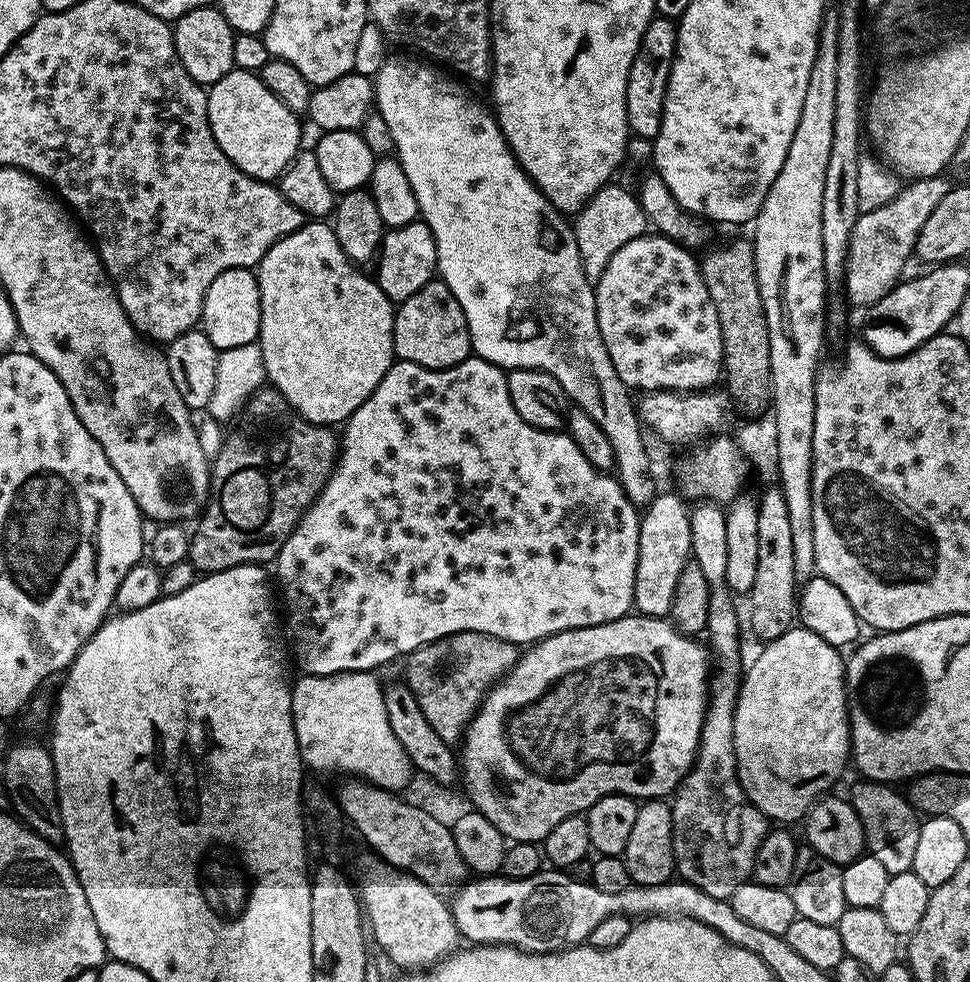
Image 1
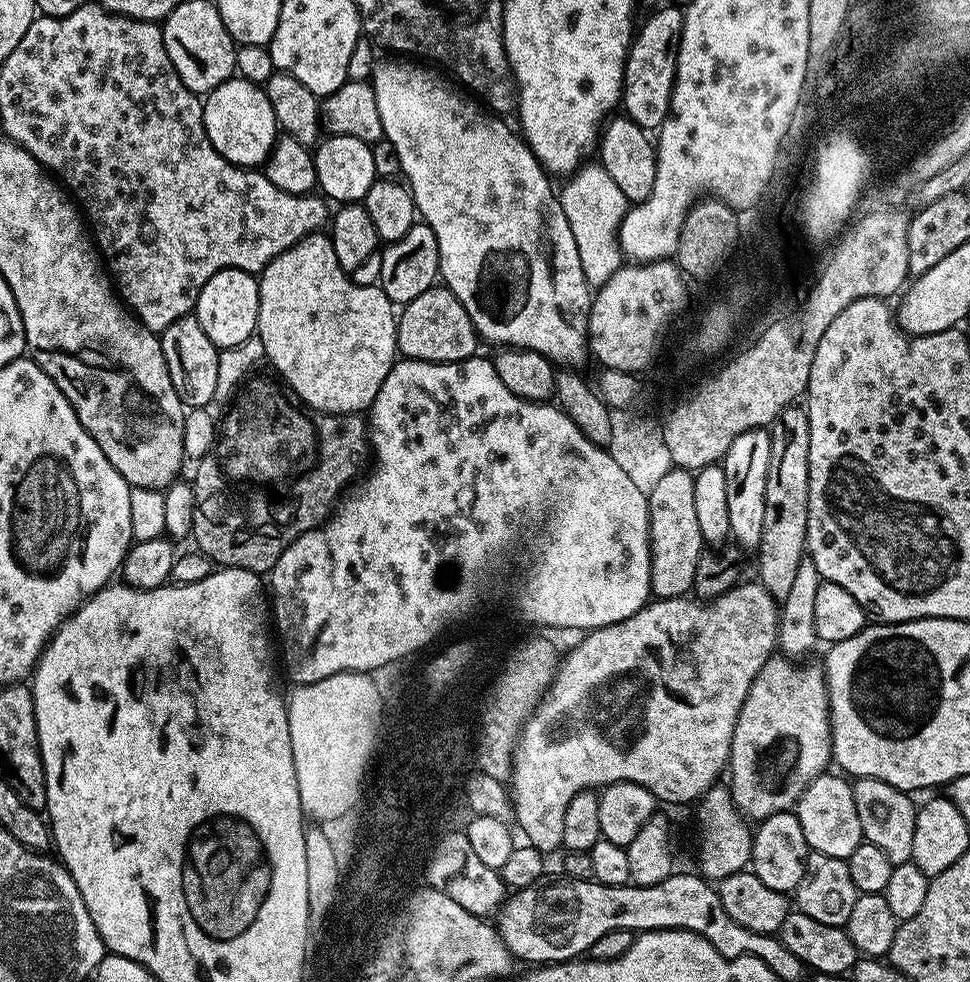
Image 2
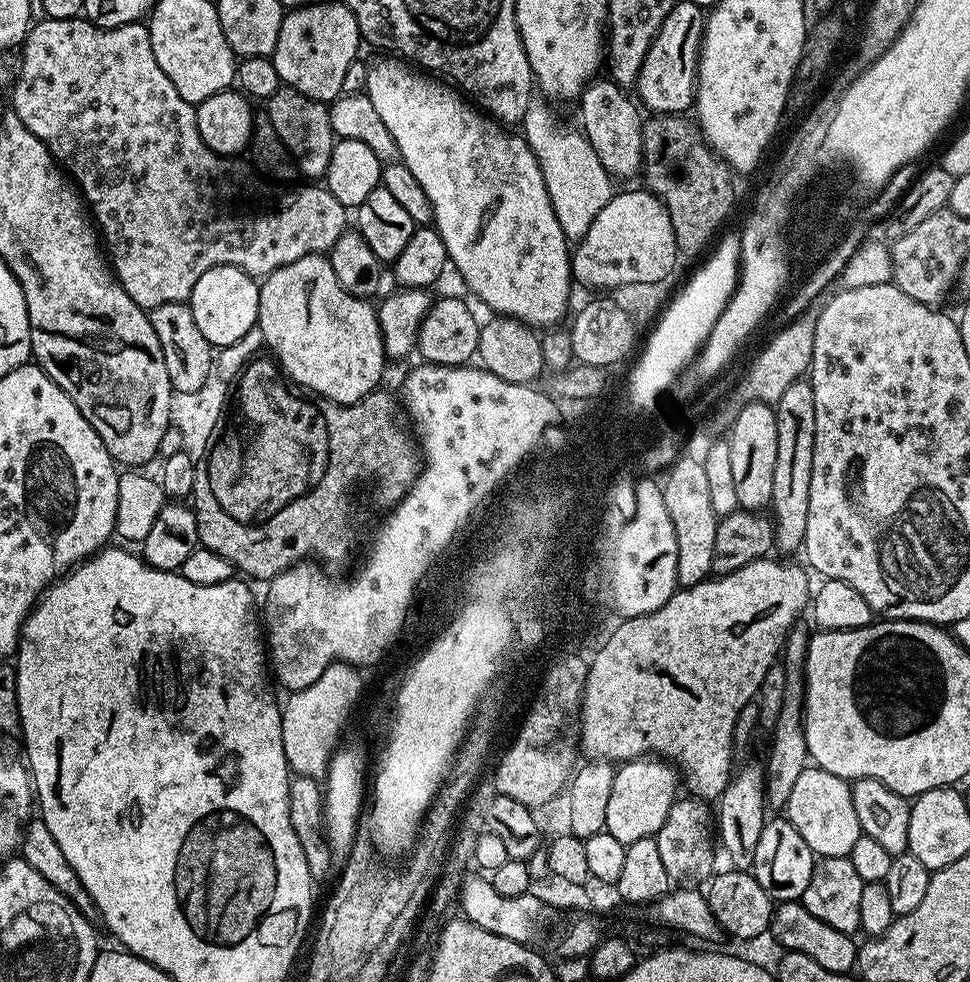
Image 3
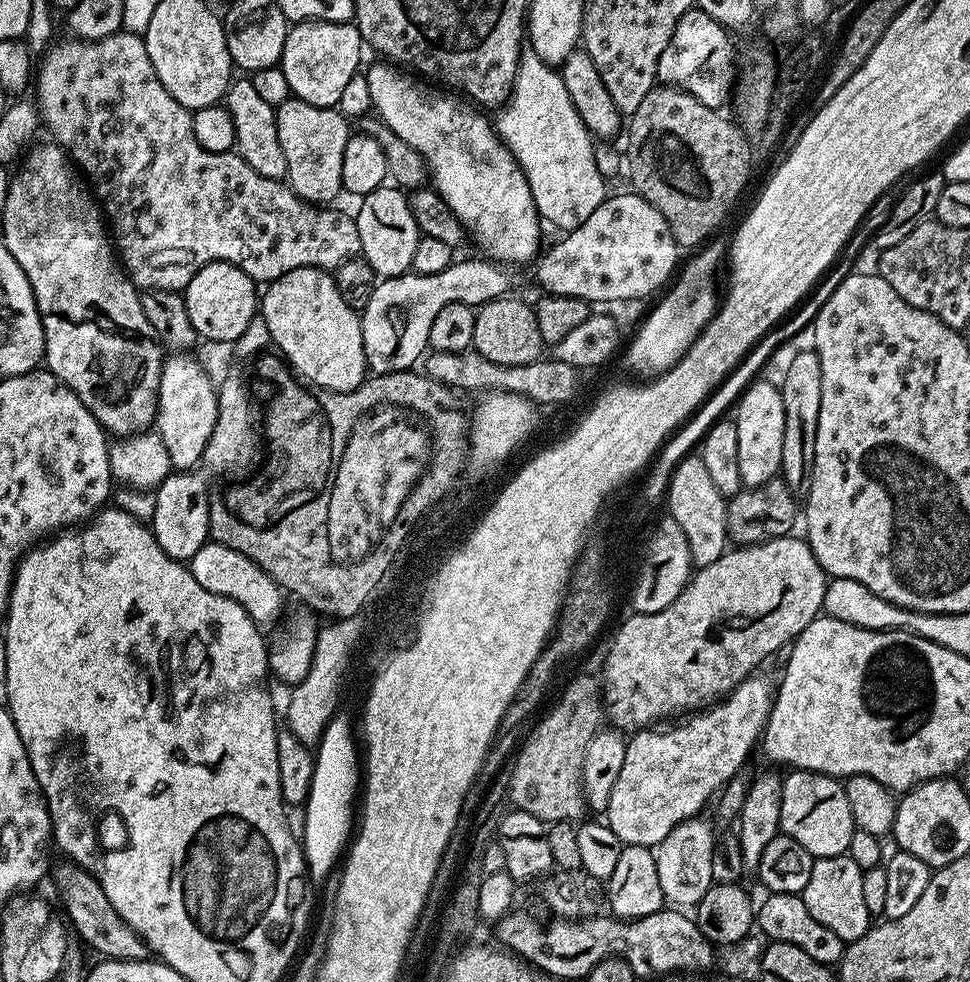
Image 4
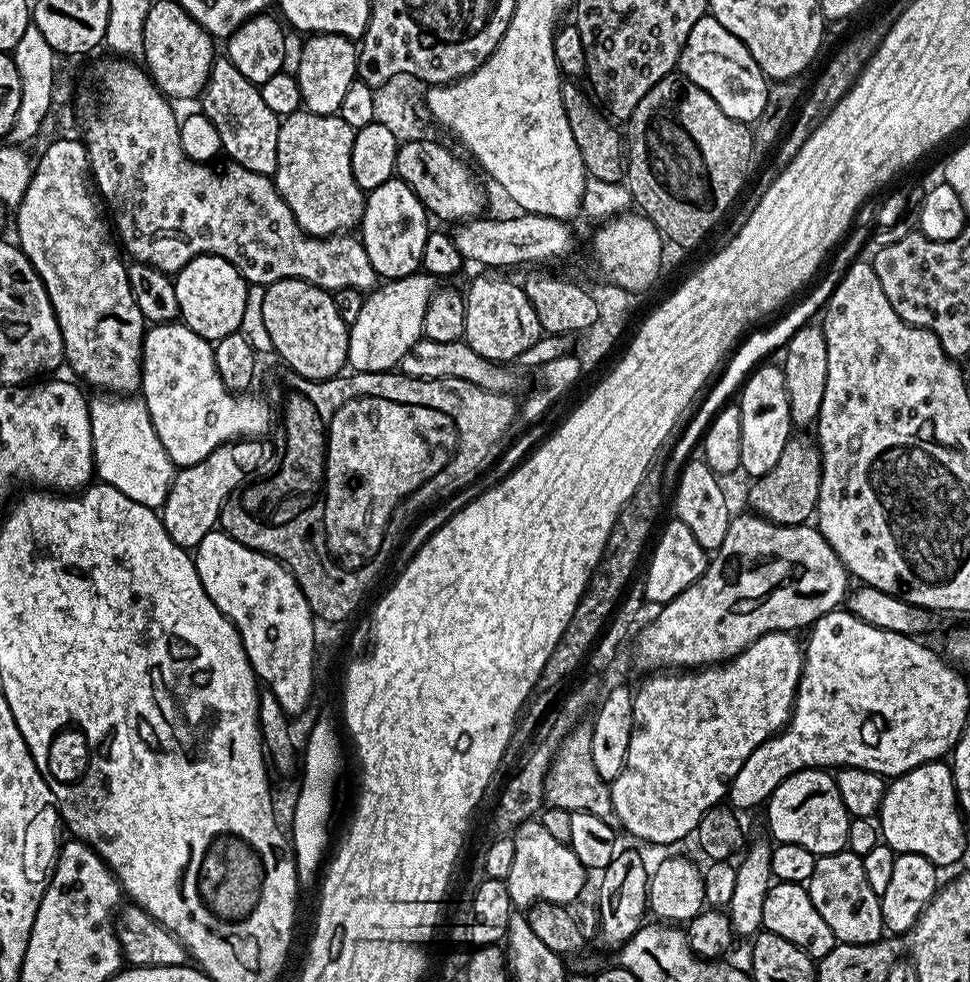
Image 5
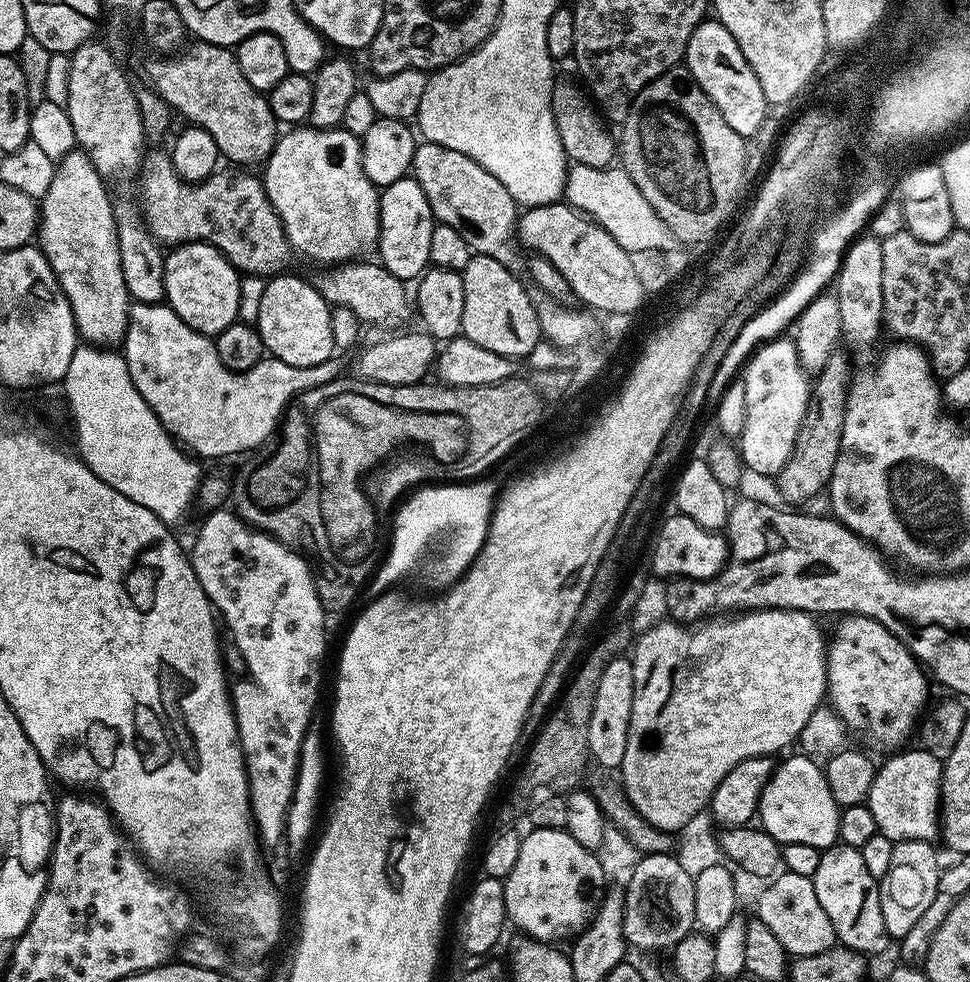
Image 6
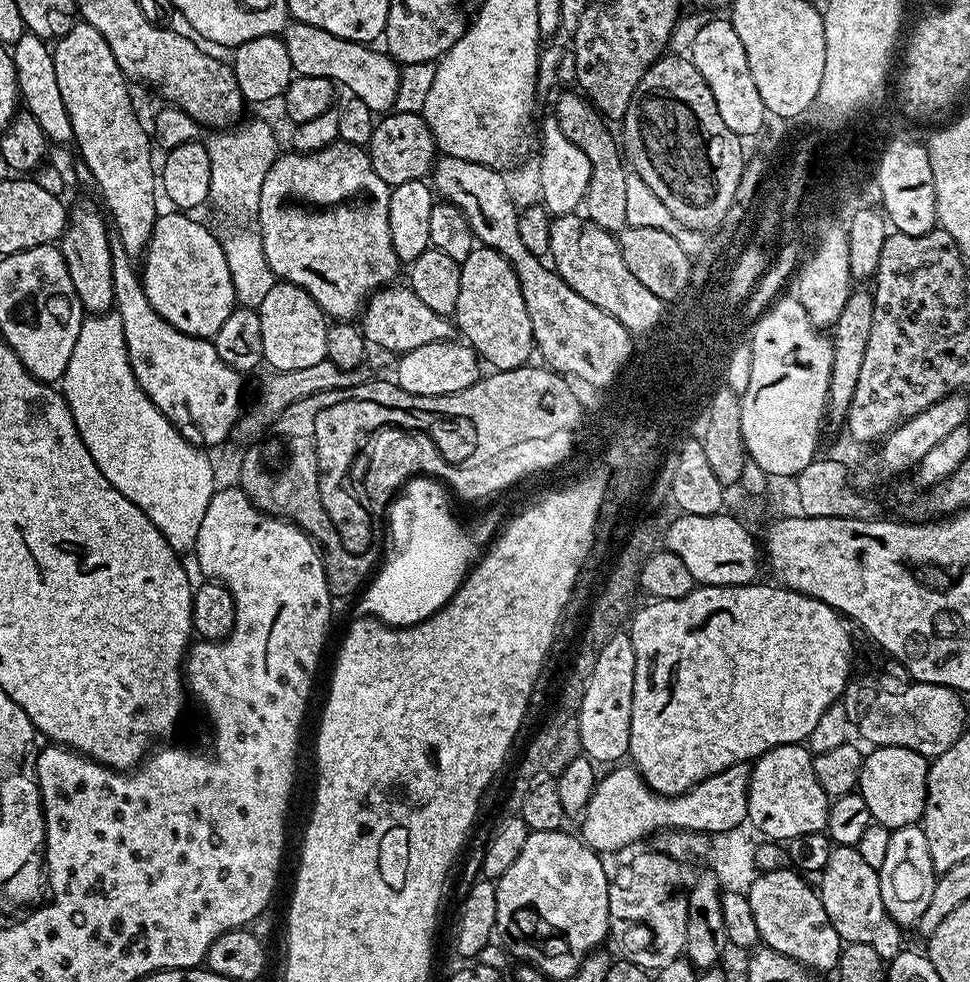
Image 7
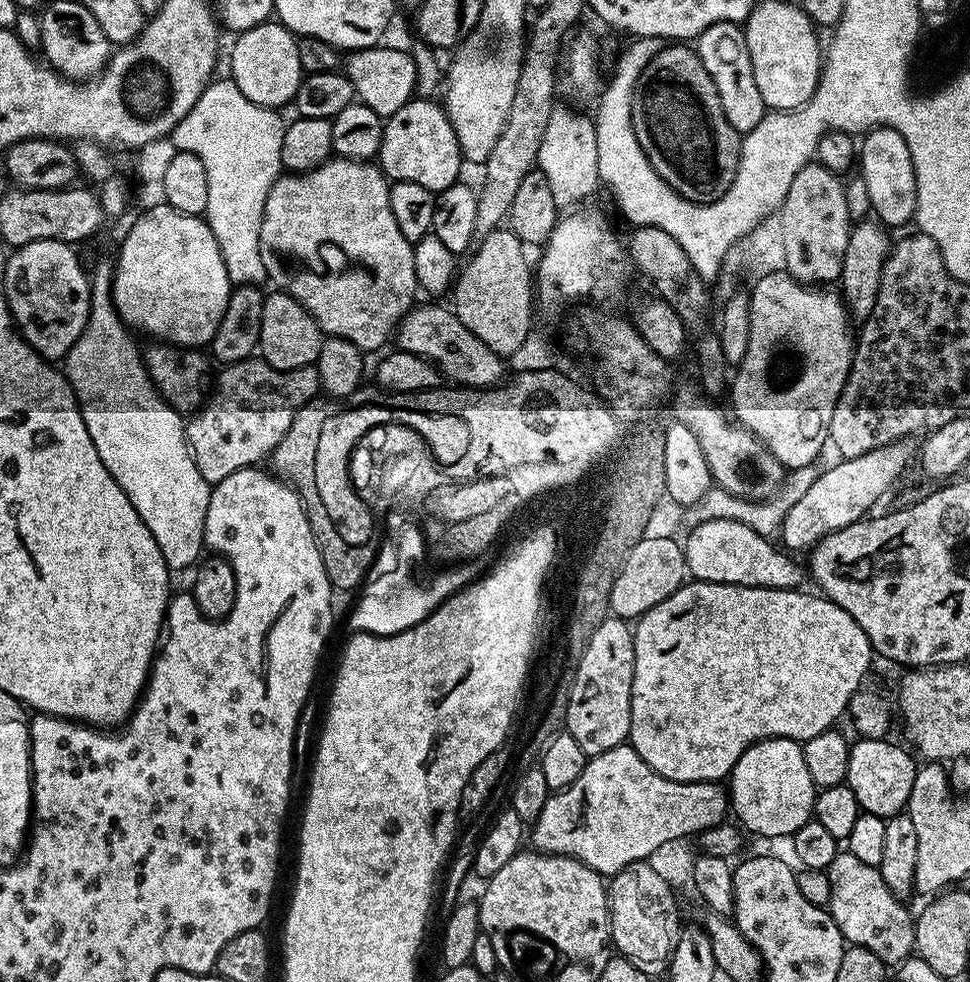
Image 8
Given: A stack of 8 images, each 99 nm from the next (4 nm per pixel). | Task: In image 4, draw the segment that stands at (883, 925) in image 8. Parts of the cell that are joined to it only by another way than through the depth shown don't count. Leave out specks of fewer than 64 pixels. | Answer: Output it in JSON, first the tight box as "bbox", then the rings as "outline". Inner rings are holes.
{"bbox":[802,854,874,942],"outline":[[[846,854],[822,856],[813,859],[810,882],[806,882],[802,893],[806,902],[806,910],[810,910],[810,914],[814,914],[814,919],[822,922],[822,926],[826,926],[826,930],[834,930],[834,934],[838,934],[838,938],[842,938],[845,942],[862,938],[862,934],[866,934],[874,923],[874,913],[866,910],[866,894],[862,890],[864,873],[865,869],[860,868],[858,862],[854,862],[854,858],[850,858]]]}

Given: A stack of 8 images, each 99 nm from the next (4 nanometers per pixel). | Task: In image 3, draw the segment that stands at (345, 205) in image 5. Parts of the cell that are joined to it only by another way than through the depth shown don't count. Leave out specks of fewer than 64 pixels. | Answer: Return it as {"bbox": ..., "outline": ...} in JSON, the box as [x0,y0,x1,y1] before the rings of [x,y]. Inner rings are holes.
{"bbox":[266,86,338,177],"outline":[[[281,86],[277,92],[270,94],[266,101],[266,114],[270,118],[270,126],[274,126],[278,138],[282,138],[282,142],[288,147],[299,175],[323,177],[330,166],[332,147],[338,139],[330,126],[328,104],[293,88]]]}

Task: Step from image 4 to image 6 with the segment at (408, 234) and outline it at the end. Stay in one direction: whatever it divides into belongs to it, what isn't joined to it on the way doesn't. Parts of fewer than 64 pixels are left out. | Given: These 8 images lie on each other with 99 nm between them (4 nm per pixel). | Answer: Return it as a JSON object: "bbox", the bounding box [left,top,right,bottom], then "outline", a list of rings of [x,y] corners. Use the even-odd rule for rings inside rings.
{"bbox":[379,175,436,282],"outline":[[[411,175],[386,186],[380,192],[379,263],[387,272],[394,274],[394,278],[405,282],[423,276],[430,264],[430,234],[436,223],[422,186],[418,186]]]}

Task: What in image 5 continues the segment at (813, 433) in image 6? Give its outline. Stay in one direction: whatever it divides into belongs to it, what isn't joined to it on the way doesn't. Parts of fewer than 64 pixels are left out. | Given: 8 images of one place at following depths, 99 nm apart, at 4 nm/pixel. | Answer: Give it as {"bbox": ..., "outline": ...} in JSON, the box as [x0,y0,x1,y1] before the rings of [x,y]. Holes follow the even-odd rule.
{"bbox":[747,434,822,524],"outline":[[[808,434],[788,437],[782,458],[766,474],[755,477],[748,490],[747,507],[775,524],[807,524],[815,517],[818,490],[822,486],[820,446]]]}

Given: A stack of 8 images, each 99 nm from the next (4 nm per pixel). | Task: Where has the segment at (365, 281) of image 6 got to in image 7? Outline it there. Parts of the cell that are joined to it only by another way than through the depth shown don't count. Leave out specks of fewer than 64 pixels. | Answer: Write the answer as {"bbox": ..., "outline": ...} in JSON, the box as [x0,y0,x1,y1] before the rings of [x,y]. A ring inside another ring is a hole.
{"bbox":[358,286,454,354],"outline":[[[385,286],[373,292],[362,309],[358,327],[371,347],[373,344],[376,348],[385,348],[388,352],[403,354],[410,350],[418,350],[418,346],[430,346],[430,342],[453,339],[454,324],[449,317],[434,314],[434,310],[430,310],[430,306],[425,306],[412,288],[396,287]]]}

